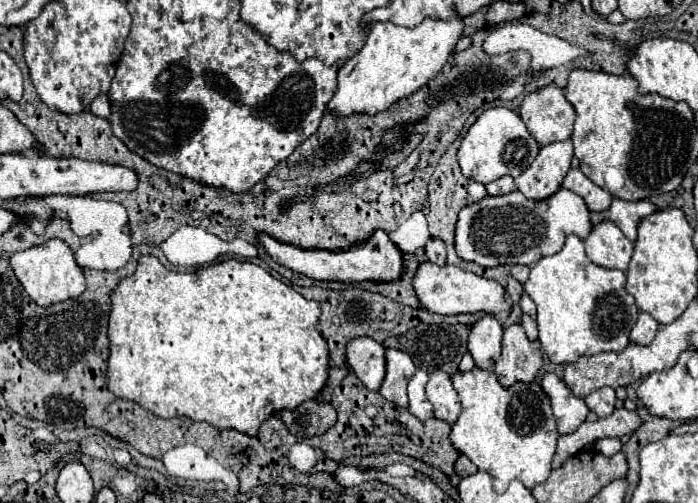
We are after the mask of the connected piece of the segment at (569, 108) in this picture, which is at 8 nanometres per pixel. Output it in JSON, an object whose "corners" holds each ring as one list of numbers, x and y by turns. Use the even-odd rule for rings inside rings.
{"corners":[[555,83,529,93,519,107,519,115,541,147,553,141,567,141,573,133,575,109]]}

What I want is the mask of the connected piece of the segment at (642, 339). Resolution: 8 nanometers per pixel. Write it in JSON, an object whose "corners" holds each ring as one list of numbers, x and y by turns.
{"corners":[[639,313,639,319,633,325,633,331,631,331,629,339,633,343,639,343,639,345,649,345,655,339,657,331,659,331,659,323,651,315]]}

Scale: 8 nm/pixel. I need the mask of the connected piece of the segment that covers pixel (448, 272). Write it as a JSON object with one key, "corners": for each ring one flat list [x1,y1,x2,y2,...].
{"corners":[[431,261,419,263,419,267,413,275,413,289,415,289,415,297,419,299,421,307,431,311,431,313,439,313,439,315,479,313,479,311,503,315,503,313,509,313,509,309,511,309,505,303,505,289,497,281,479,277,475,273,463,271,463,269,453,267,453,265,439,267]]}

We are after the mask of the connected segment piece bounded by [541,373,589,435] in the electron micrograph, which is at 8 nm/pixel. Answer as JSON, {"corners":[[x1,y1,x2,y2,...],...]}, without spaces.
{"corners":[[545,373,541,385,551,399,559,435,569,435,577,431,577,427,585,423,585,417,589,413,589,407,585,405,585,401,575,397,573,391,555,373]]}

